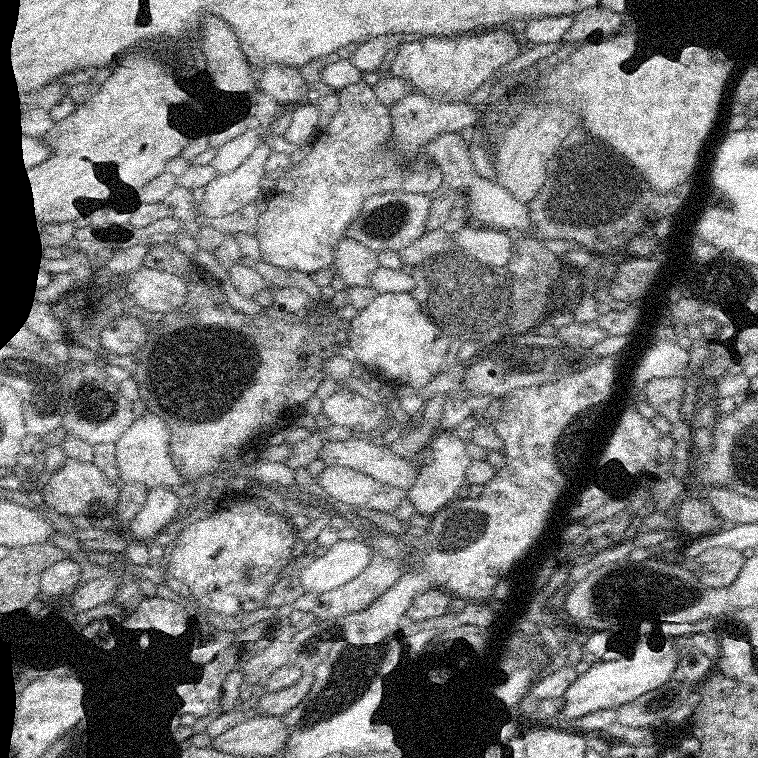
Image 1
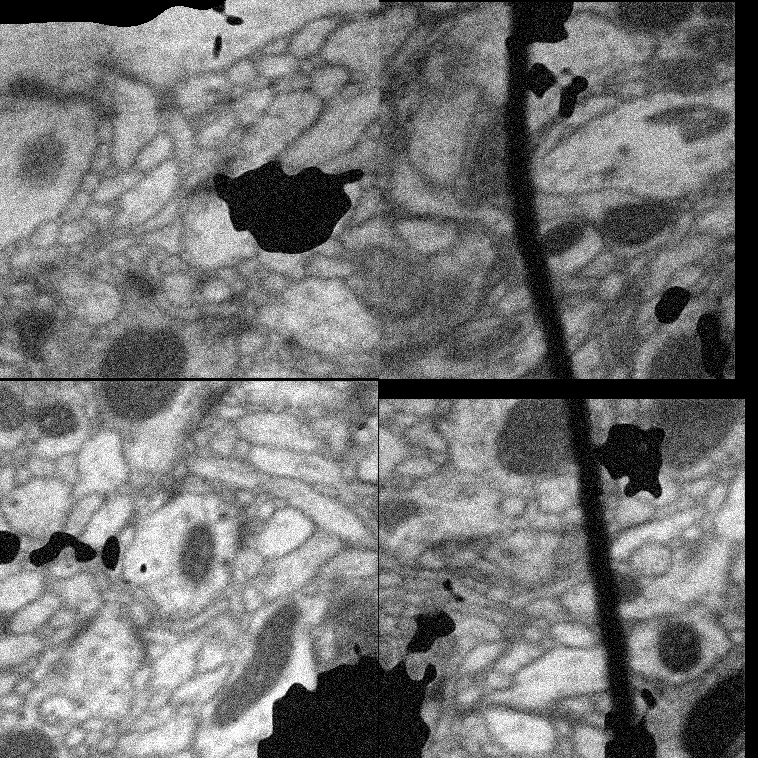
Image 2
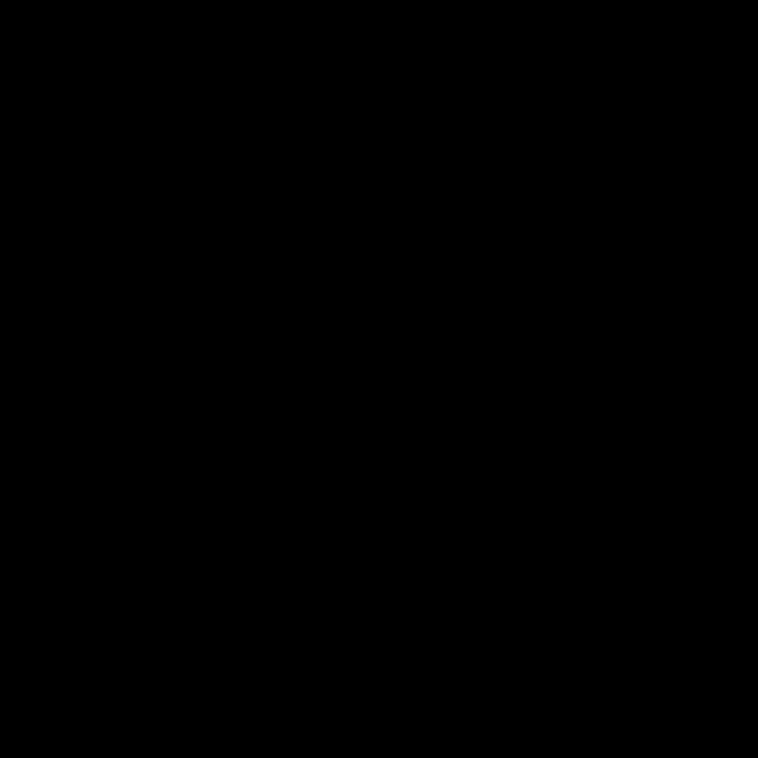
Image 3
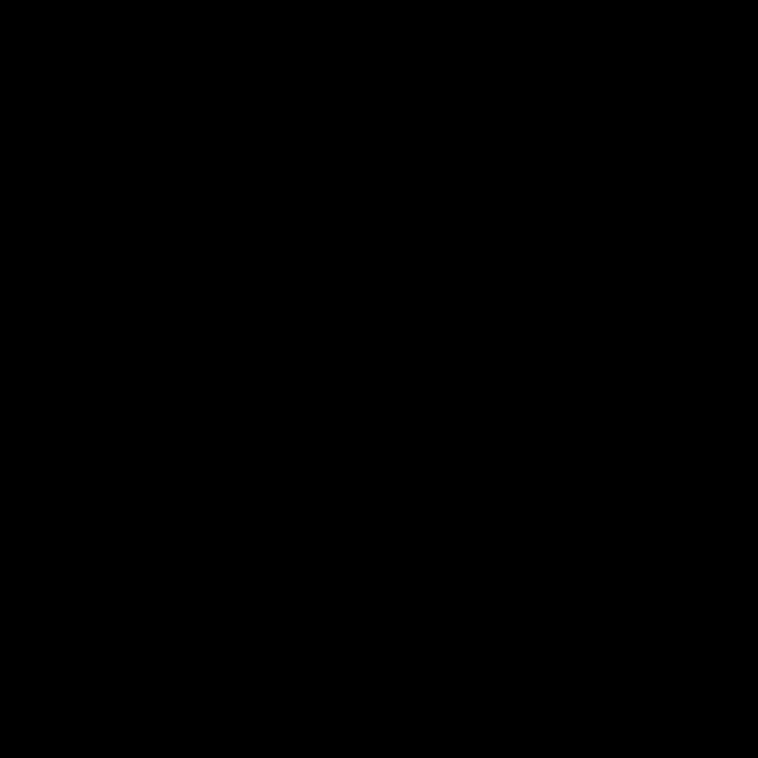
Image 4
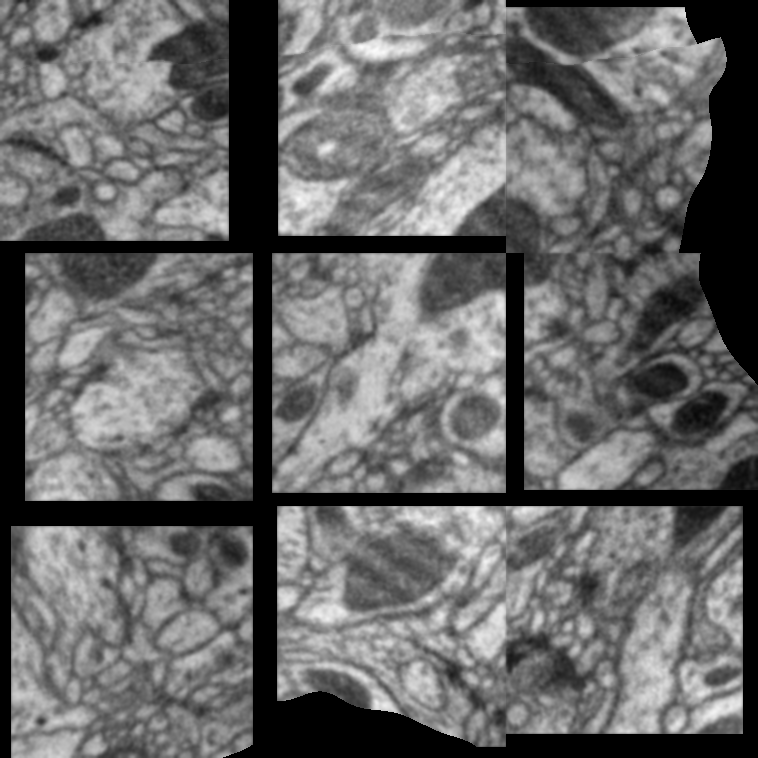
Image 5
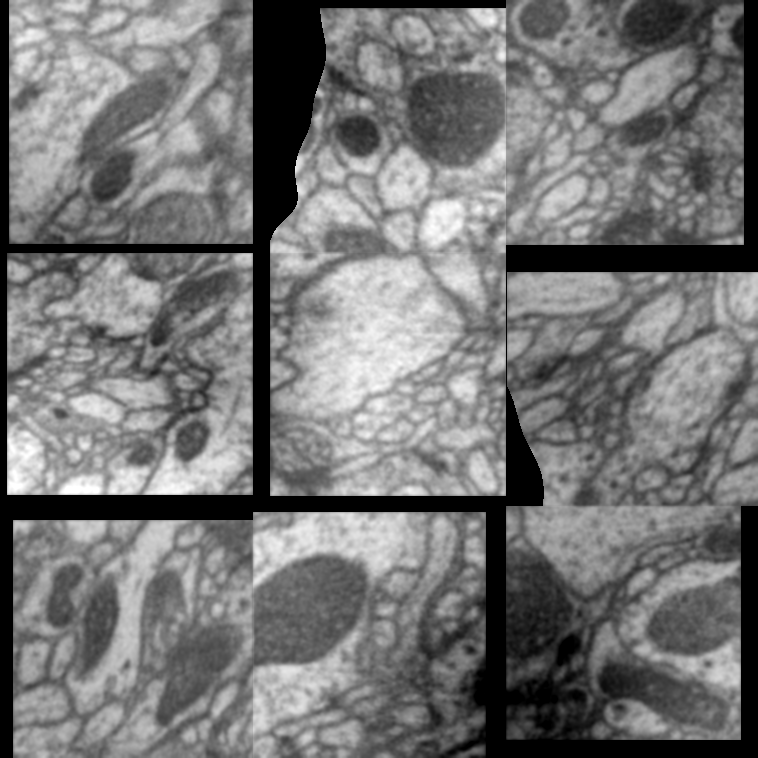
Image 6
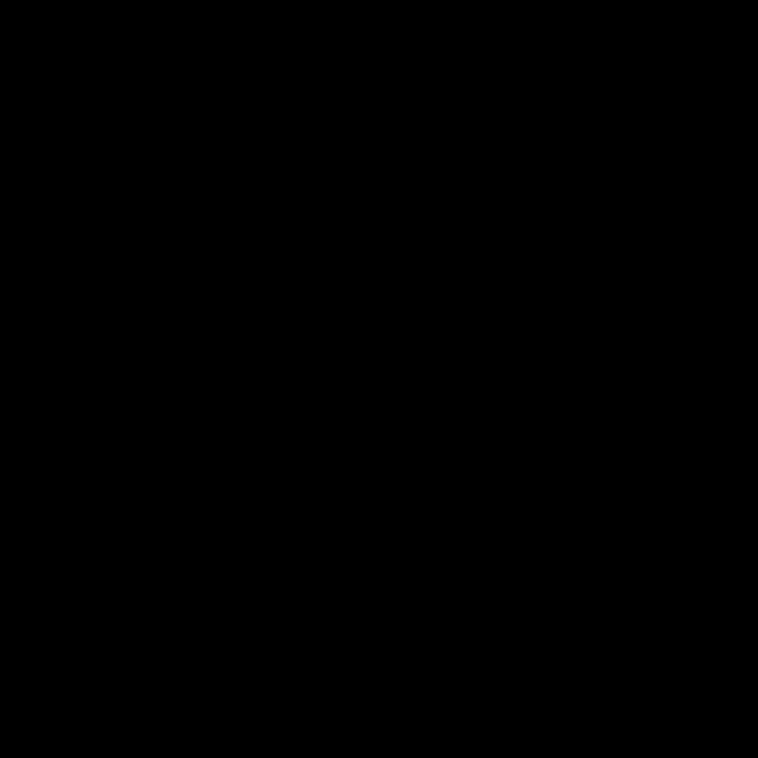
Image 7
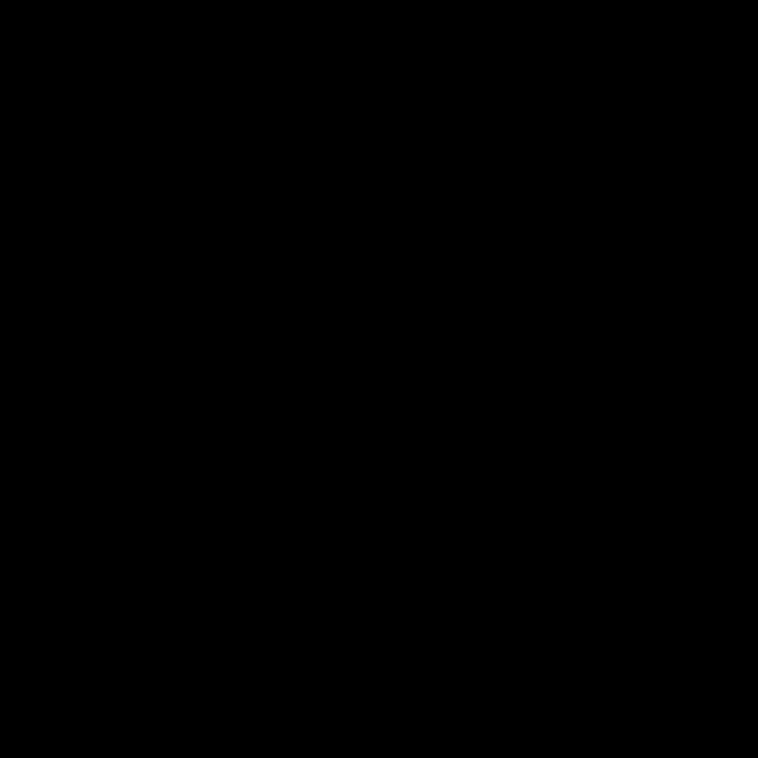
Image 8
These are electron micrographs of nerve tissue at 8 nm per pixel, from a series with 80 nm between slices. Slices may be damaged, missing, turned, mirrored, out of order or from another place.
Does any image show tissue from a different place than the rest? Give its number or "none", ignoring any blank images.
none

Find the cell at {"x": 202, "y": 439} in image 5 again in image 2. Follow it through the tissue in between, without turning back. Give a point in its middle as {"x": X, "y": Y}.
{"x": 288, "y": 527}

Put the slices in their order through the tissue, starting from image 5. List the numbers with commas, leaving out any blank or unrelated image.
5, 6, 1, 2

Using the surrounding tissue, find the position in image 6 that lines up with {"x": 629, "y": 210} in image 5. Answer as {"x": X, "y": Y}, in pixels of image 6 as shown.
{"x": 475, "y": 553}

